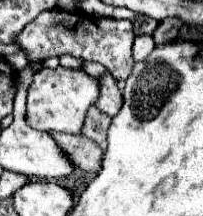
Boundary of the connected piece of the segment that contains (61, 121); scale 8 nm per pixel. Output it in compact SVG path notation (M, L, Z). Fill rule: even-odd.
M40 69L28 87L28 111L26 121L38 131L58 131L58 133L80 133L86 109L98 99L98 83L94 77L82 73L80 69Z

